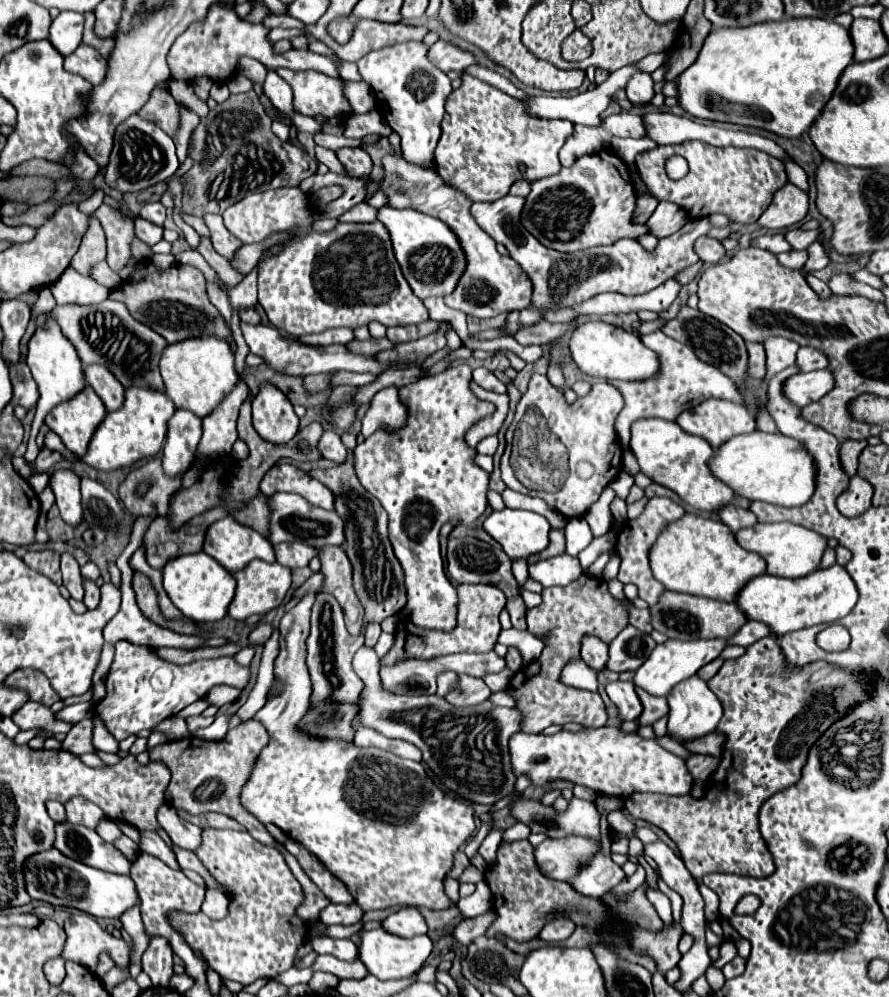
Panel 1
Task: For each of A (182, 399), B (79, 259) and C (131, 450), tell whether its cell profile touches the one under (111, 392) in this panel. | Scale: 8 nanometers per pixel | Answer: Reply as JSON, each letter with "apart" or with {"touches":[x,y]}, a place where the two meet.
{"A":"apart","B":"apart","C":{"touches":[121,405]}}

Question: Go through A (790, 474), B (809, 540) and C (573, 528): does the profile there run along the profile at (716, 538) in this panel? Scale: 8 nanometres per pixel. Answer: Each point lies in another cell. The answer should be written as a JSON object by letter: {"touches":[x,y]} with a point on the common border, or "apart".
{"A":"apart","B":{"touches":[751,552]},"C":"apart"}

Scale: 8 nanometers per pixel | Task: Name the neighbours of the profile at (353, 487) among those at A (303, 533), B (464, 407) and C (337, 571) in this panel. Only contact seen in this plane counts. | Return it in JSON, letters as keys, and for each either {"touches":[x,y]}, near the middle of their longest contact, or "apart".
{"A":{"touches":[343,525]},"B":{"touches":[387,528]},"C":{"touches":[352,574]}}

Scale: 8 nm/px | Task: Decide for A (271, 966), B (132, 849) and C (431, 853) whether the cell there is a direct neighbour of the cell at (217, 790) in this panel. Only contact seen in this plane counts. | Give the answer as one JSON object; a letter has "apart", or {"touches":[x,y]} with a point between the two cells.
{"A":{"touches":[257,839]},"B":"apart","C":{"touches":[251,771]}}

